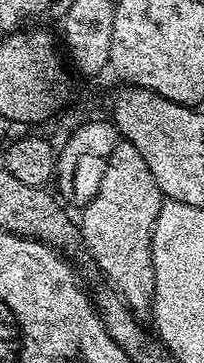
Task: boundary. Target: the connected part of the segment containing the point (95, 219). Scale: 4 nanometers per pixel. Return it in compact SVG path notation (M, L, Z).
M120 141L111 151L106 161L103 179L99 182L96 196L80 208L79 226L81 228L81 242L84 250L89 250L91 258L97 262L99 270L105 274L104 282L113 290L118 291L123 301L138 317L145 317L152 312L153 294L155 293L155 269L151 257L153 244L153 230L155 221L159 217L159 209L163 196L159 185L155 185L155 177L151 177L151 169L147 169L147 161L139 154L135 145Z

